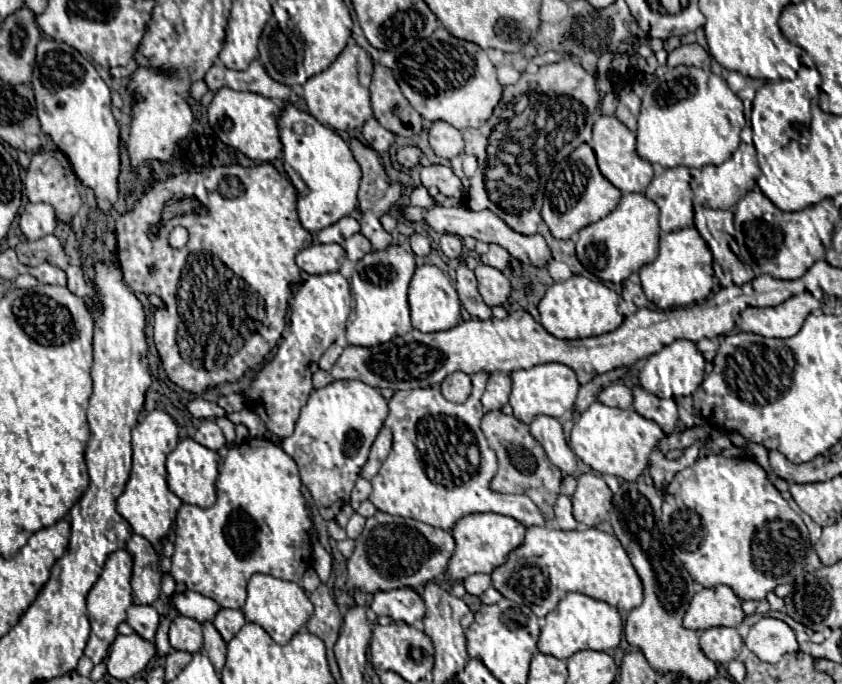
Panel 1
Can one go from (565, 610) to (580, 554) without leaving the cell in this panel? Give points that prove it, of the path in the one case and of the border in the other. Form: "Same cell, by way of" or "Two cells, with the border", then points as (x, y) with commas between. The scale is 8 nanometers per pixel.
Two cells, with the border (543, 620), (571, 592), (584, 593), (588, 597), (593, 597), (598, 599), (598, 601), (605, 601), (608, 605), (620, 608), (620, 611), (622, 611)

